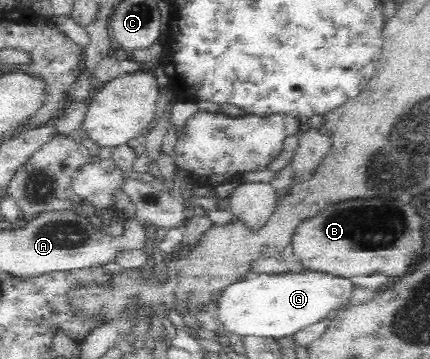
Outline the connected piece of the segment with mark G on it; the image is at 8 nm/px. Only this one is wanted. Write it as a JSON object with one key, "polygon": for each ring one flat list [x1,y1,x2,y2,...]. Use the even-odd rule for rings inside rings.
{"polygon":[[314,271,249,275,240,282,234,282,221,290,214,306,216,306,218,318,224,324,226,332,232,332,240,338,254,335,255,337,279,339,293,336,304,326,326,318,332,310,337,310,350,300,353,289,354,286,350,279]]}

